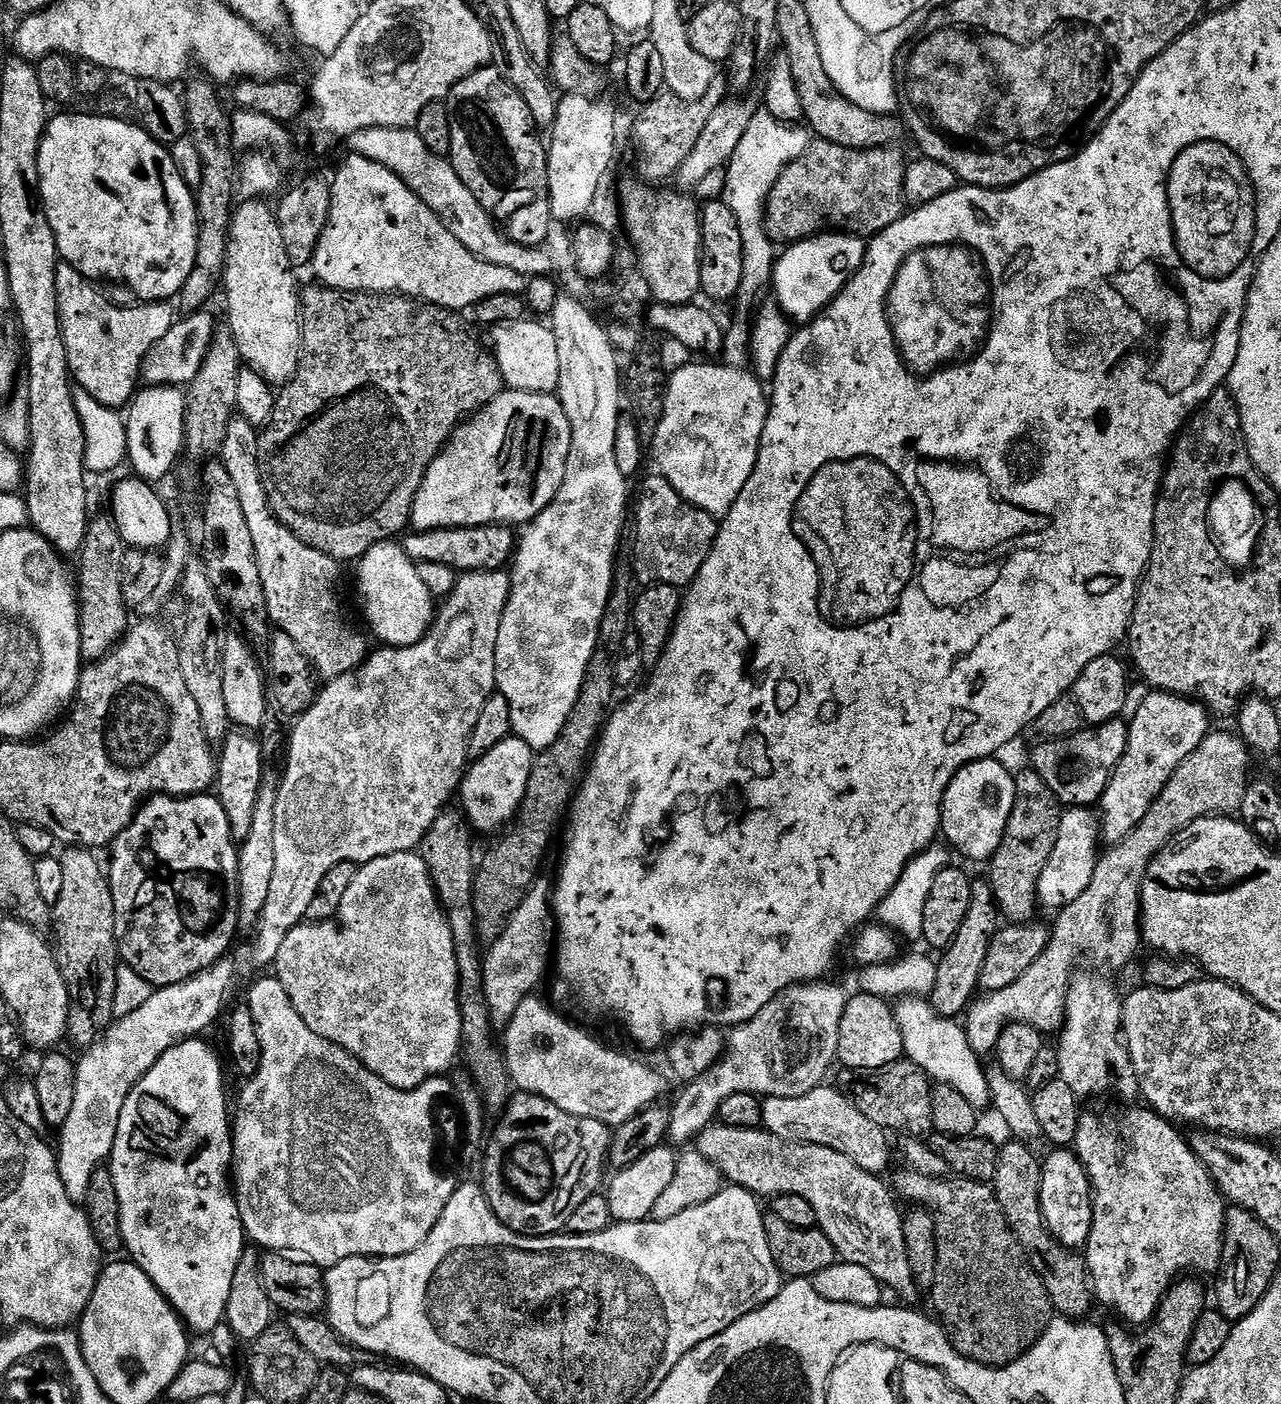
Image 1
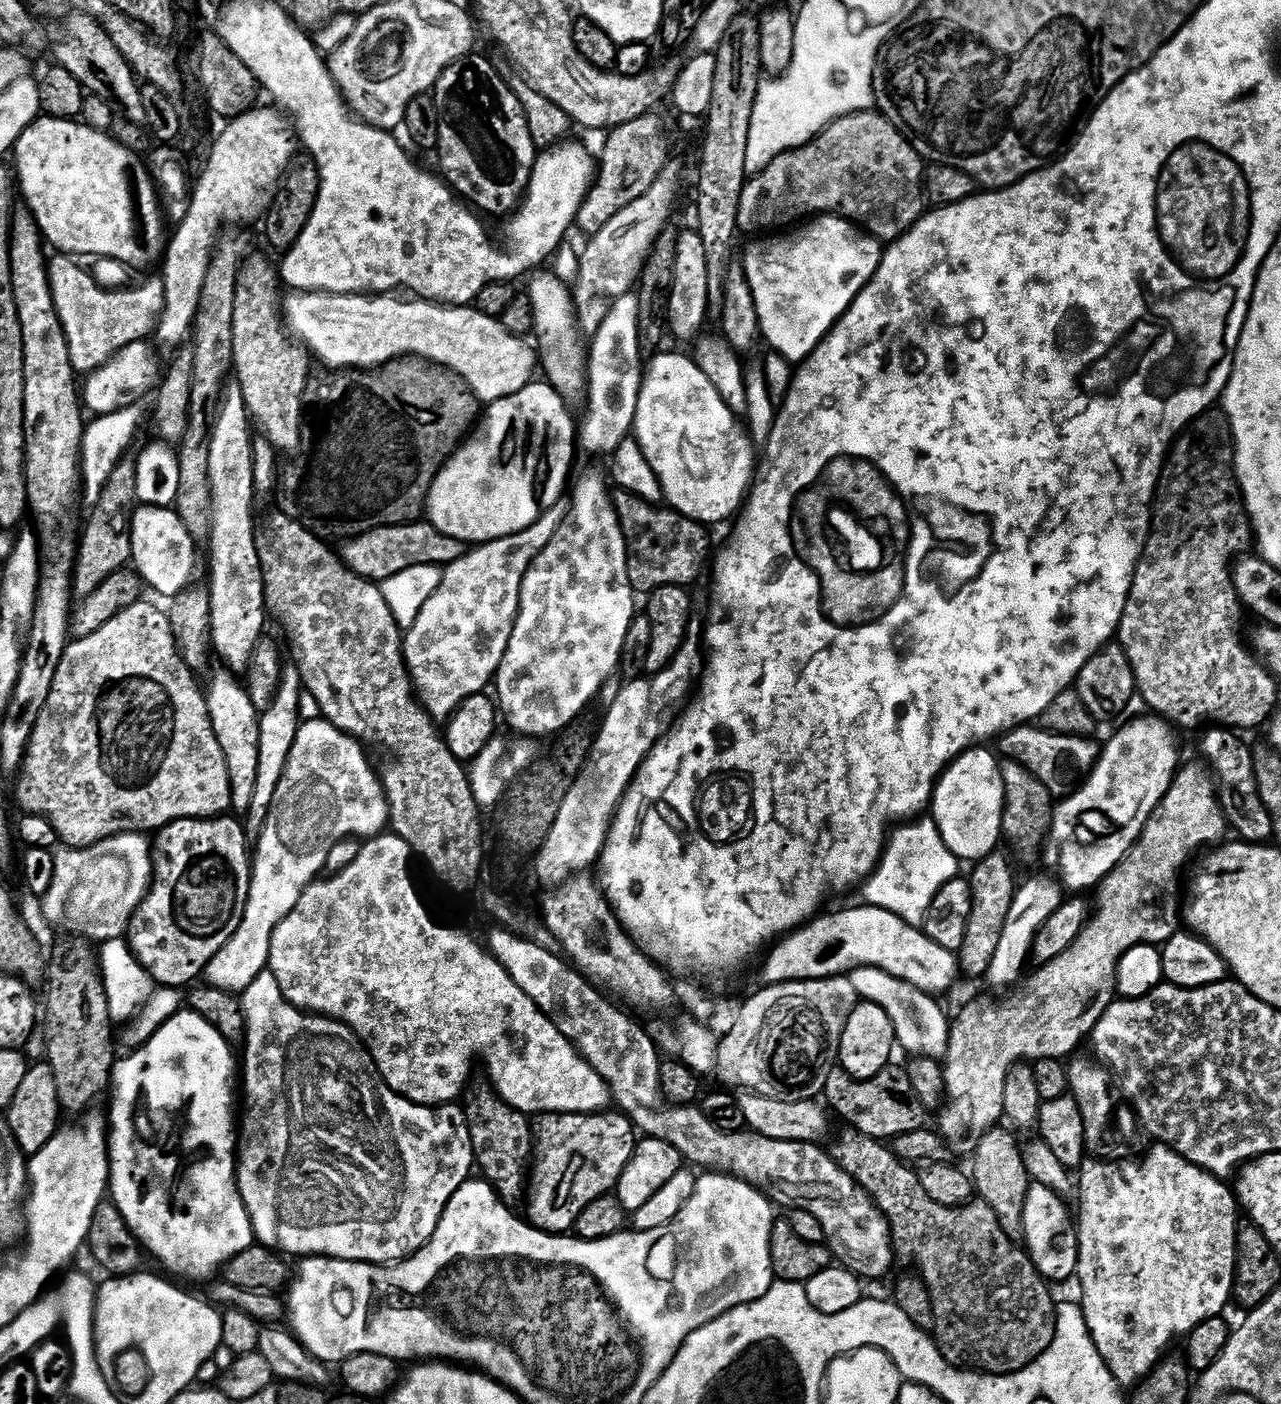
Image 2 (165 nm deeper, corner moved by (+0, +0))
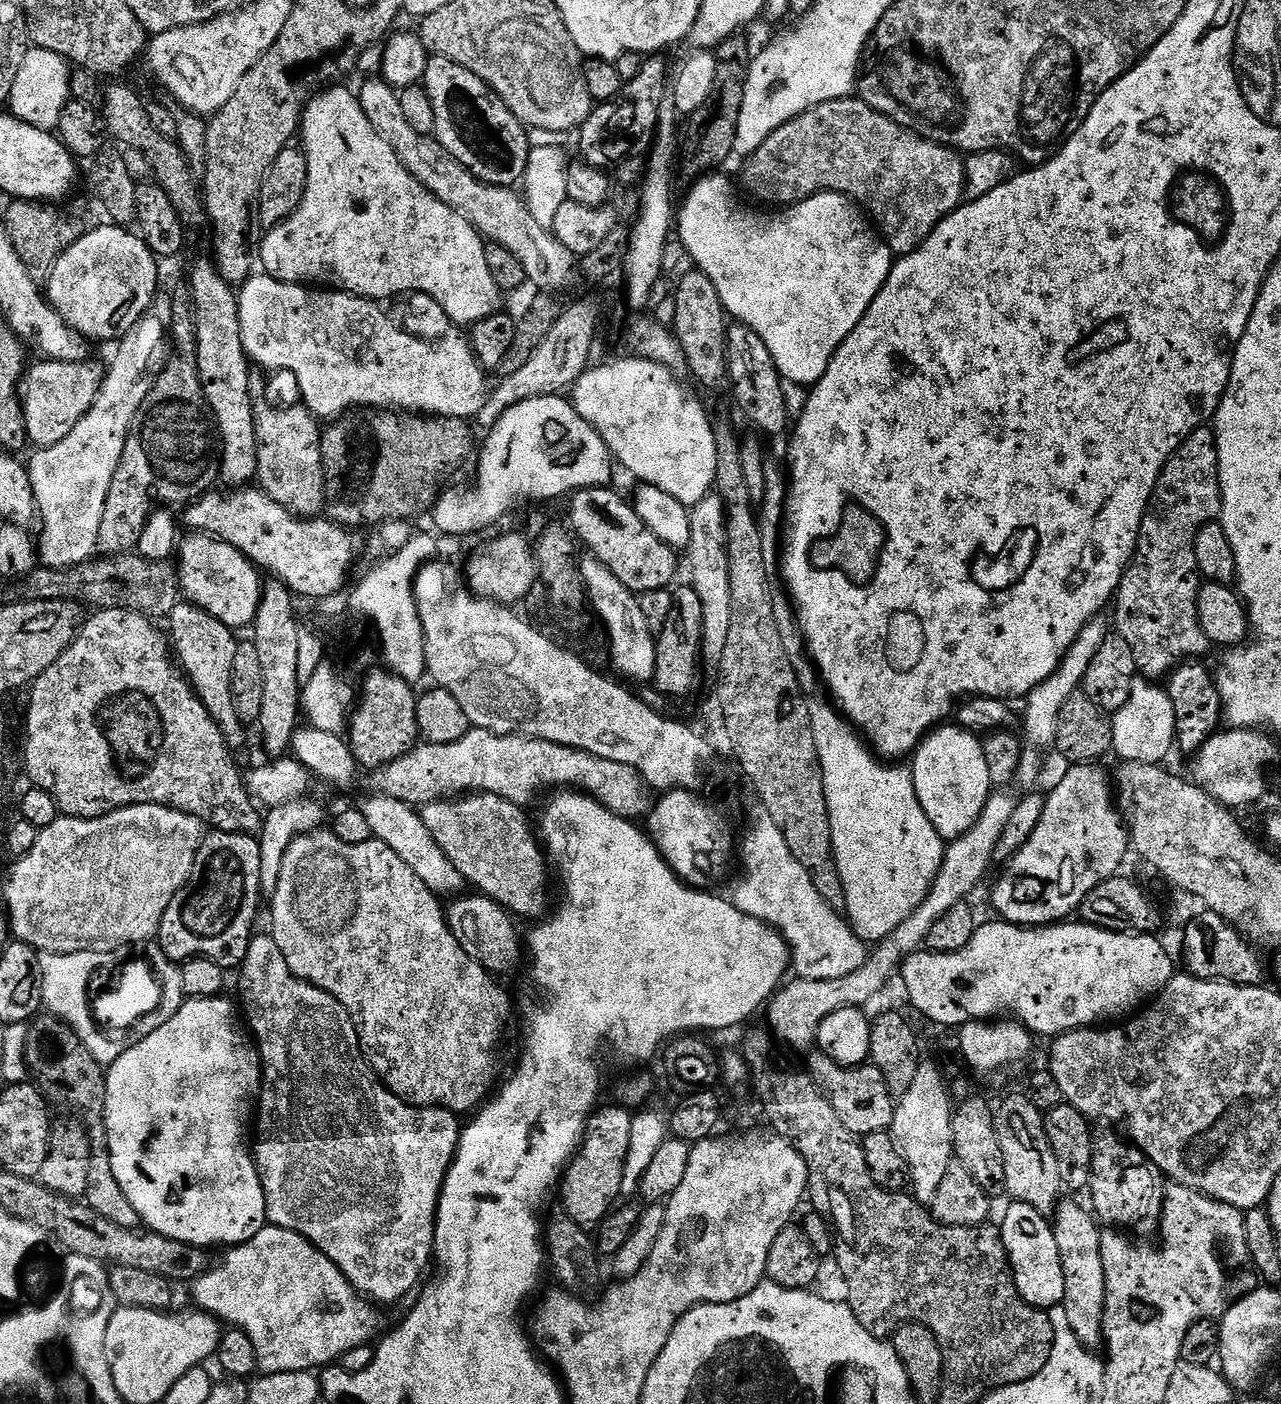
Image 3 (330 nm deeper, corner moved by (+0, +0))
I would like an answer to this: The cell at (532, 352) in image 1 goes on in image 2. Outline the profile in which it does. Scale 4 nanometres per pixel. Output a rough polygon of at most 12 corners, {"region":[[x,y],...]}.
{"region":[[299,290],[287,331],[329,369],[401,358],[485,405],[533,383],[537,349],[474,306]]}

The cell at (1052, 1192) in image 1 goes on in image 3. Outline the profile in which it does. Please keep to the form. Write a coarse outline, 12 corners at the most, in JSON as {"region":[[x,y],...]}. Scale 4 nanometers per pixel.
{"region":[[1009,1203],[1000,1237],[1031,1308],[1063,1305],[1053,1221]]}

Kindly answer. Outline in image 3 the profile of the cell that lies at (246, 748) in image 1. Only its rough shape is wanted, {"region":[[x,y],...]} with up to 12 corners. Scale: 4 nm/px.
{"region":[[191,602],[166,620],[175,659],[228,747],[232,697],[233,629]]}

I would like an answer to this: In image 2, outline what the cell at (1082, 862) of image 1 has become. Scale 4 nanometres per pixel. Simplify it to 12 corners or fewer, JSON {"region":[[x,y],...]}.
{"region":[[1055,879],[1019,885],[987,983],[1025,979],[1036,936],[1062,903]]}

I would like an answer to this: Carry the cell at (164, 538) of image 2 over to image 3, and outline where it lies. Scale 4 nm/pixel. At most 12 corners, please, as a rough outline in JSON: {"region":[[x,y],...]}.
{"region":[[188,534],[183,595],[227,628],[247,629],[262,576],[234,546]]}

